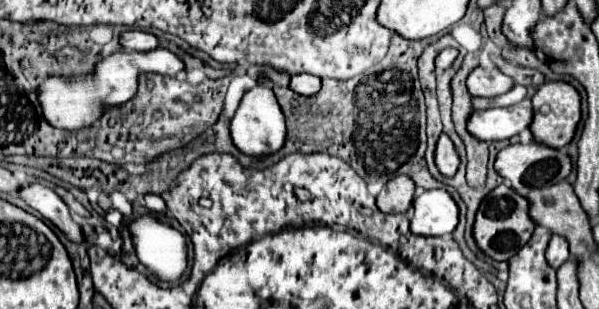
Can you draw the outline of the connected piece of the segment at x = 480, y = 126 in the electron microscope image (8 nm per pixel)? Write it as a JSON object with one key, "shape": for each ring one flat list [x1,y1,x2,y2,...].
{"shape":[[519,104,507,108,487,108,473,110,467,118,467,132,483,142,505,140,519,134,531,124,531,106,523,108]]}

